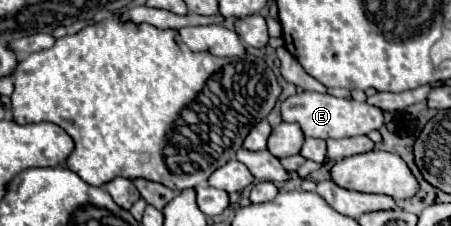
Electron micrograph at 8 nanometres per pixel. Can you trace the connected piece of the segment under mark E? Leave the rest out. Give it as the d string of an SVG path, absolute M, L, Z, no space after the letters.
M299 92L289 96L281 104L281 116L285 122L297 122L305 136L311 138L347 138L369 134L371 130L379 130L383 126L383 110L371 106L367 102L357 102L353 98L335 98L329 94L317 92Z

